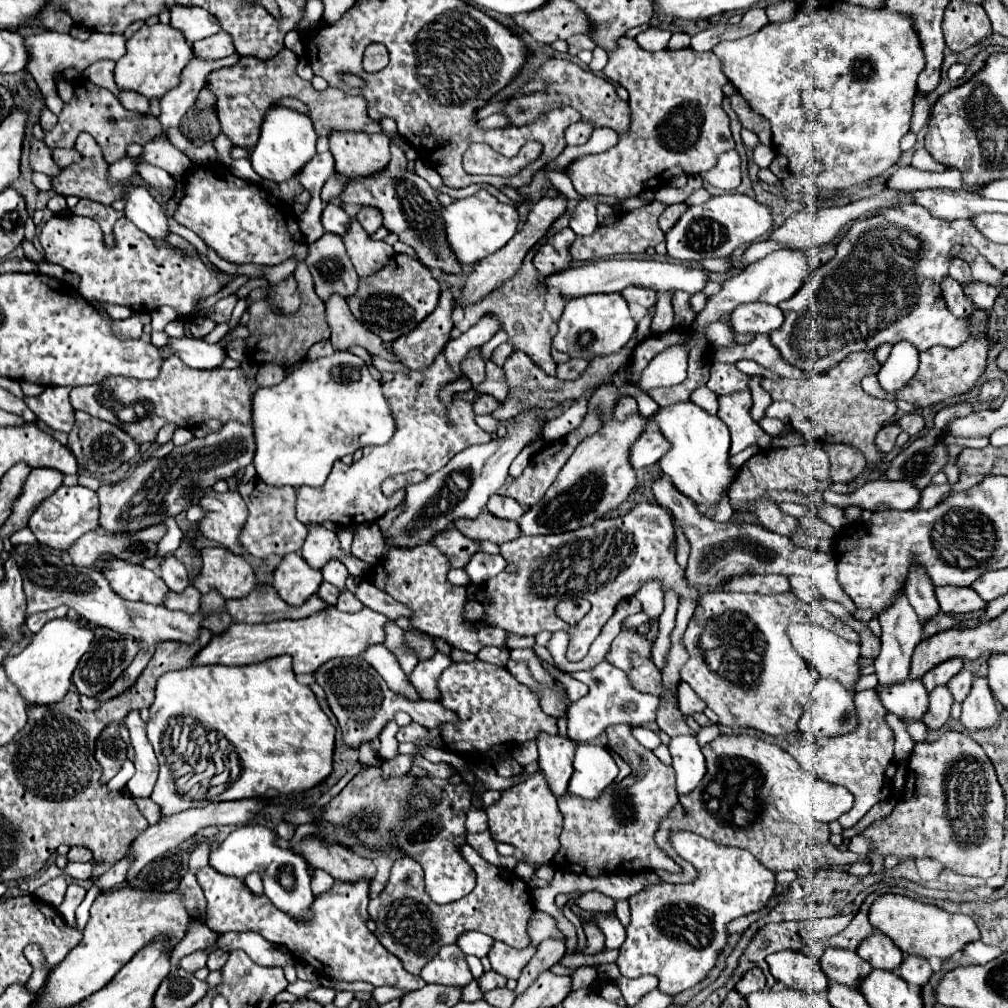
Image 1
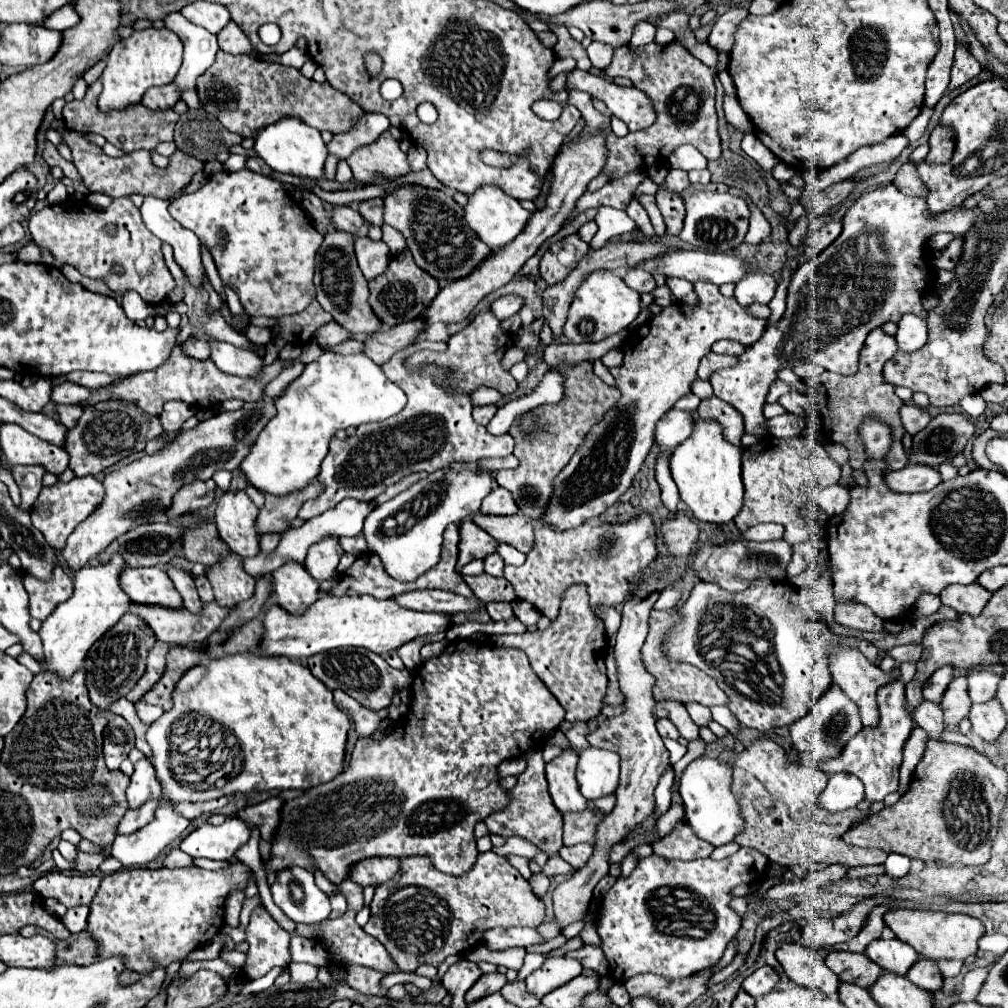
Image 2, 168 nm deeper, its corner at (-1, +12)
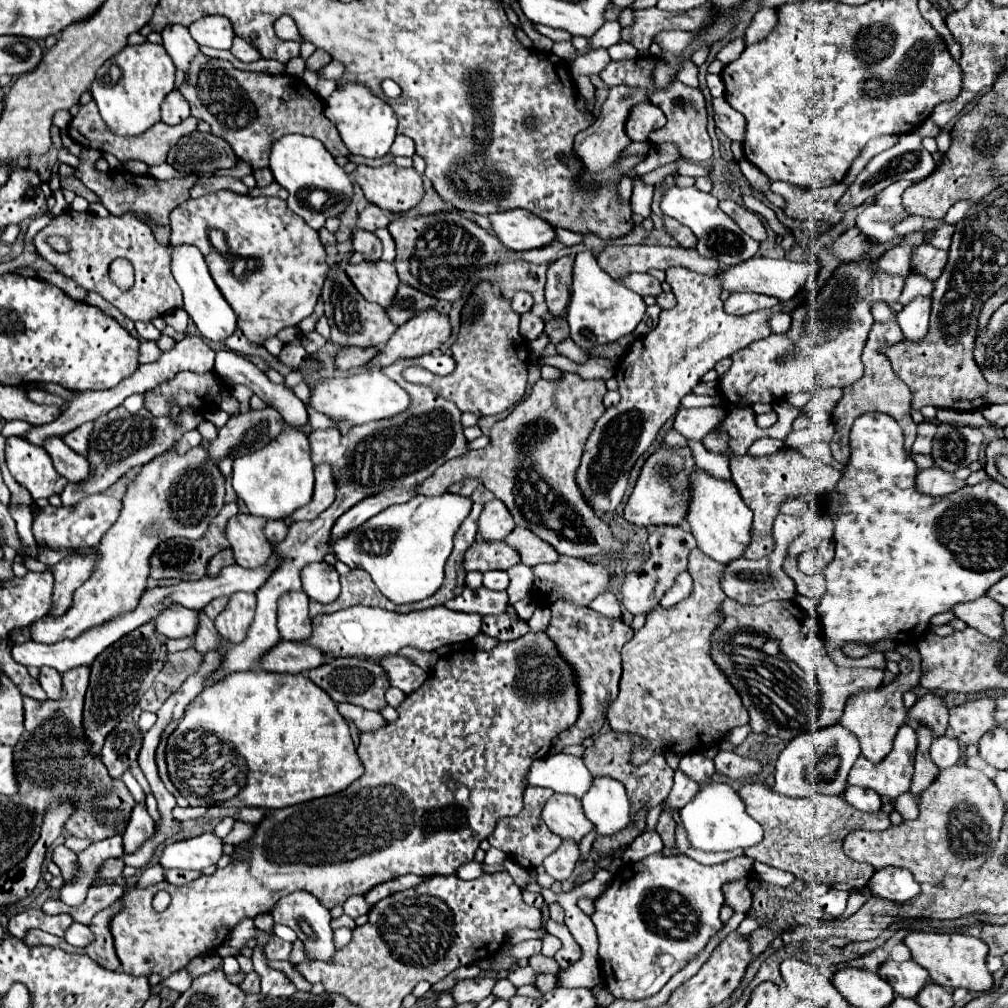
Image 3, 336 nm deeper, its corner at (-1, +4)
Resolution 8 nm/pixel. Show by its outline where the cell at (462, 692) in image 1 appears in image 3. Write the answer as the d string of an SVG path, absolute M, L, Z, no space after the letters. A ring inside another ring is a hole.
M527 633L515 641L507 641L507 643L499 643L495 649L491 651L479 651L473 647L467 649L459 649L459 651L451 651L447 655L443 655L437 665L433 667L433 671L429 671L423 687L419 687L419 691L413 691L411 695L407 695L407 699L399 705L399 719L395 723L387 723L385 727L371 731L371 733L361 733L361 743L357 747L357 755L361 765L365 767L365 773L353 781L345 791L339 791L335 795L329 797L319 797L315 801L307 801L307 803L299 803L299 805L291 805L291 807L283 807L283 809L271 809L267 811L267 815L263 817L263 821L257 825L257 833L255 839L251 839L251 851L247 857L239 857L239 853L233 853L233 861L231 865L227 865L225 869L217 869L213 875L201 875L195 881L189 881L185 885L171 885L169 881L161 881L155 883L147 889L139 889L135 885L125 885L125 893L121 901L121 909L119 915L113 915L111 919L111 935L115 939L115 951L117 957L121 961L121 969L129 975L161 975L163 979L167 979L173 971L183 969L185 965L189 965L189 961L197 955L203 955L211 949L217 949L225 943L227 935L231 933L231 929L245 917L255 917L257 913L263 911L271 911L273 905L289 895L291 891L299 891L305 889L309 893L313 893L325 907L335 907L335 905L343 905L345 899L349 899L351 895L363 895L367 893L367 889L375 887L377 883L395 879L399 875L405 873L413 873L413 875L457 875L457 869L469 861L473 861L473 855L479 847L479 843L483 839L489 837L489 833L493 833L497 821L501 817L511 817L517 815L523 809L523 791L525 791L525 775L531 767L531 763L539 757L547 757L553 745L553 739L563 733L565 729L569 729L577 717L579 717L579 697L577 697L577 687L575 687L575 679L573 673L569 669L567 663L563 663L563 659L559 659L553 643L547 639L545 633ZM465 787L469 791L467 797L457 797L455 791ZM165 889L171 895L171 905L157 913L151 905L153 895L157 891Z

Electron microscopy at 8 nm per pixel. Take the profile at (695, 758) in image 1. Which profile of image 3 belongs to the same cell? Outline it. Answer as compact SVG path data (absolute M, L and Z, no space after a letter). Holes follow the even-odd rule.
M721 781L703 783L697 795L679 811L679 815L681 815L681 825L687 831L689 845L699 851L715 853L715 851L745 849L757 845L763 839L761 825L747 815L741 797L729 783L727 785Z

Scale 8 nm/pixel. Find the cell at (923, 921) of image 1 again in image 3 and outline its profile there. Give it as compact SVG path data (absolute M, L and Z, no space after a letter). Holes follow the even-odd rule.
M909 931L903 939L909 947L913 961L923 965L929 971L931 981L943 987L965 987L969 991L989 991L993 985L991 973L985 967L987 945L979 937L971 937L965 933L937 933L937 931Z

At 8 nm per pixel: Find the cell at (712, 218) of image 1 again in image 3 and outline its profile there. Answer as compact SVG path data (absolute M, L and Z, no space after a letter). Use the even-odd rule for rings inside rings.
M673 185L661 197L661 211L669 217L675 217L679 223L687 225L697 237L695 249L699 251L699 255L717 259L721 267L729 267L729 265L737 265L741 261L747 261L759 249L759 243L755 239L751 239L747 233L743 233L739 229L739 225L727 213L723 213L719 209L719 201L711 193L703 193L695 187L681 189L681 187Z

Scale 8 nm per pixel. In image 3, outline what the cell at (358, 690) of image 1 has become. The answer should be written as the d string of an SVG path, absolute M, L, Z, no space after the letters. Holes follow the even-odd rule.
M363 657L329 659L327 663L311 669L309 679L317 683L335 703L347 701L347 703L353 703L371 711L381 711L383 707L387 707L385 691L391 687L387 683L387 673L383 671L383 667L379 667L379 663L373 663L369 659L363 659Z

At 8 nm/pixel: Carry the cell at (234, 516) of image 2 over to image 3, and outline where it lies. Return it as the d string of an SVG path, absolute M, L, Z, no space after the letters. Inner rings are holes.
M239 513L227 521L227 541L233 549L235 563L247 569L259 567L267 561L273 547L263 537L263 517Z

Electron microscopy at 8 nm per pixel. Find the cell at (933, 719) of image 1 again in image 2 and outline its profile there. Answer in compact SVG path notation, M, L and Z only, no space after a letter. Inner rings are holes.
M955 677L951 681L951 685L947 687L943 701L941 701L941 709L945 713L945 723L955 727L959 725L965 717L969 717L971 711L971 699L967 693L967 679L965 677Z

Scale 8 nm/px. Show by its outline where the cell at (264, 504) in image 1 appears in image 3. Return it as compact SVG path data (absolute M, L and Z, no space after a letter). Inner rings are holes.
M315 465L315 491L309 505L293 511L289 521L313 521L319 513L323 513L335 499L335 479L329 465Z

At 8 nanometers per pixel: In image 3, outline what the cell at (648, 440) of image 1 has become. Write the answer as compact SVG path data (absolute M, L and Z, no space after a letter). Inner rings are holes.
M705 407L705 409L679 409L673 429L681 433L687 441L701 441L723 417L723 411L717 407Z

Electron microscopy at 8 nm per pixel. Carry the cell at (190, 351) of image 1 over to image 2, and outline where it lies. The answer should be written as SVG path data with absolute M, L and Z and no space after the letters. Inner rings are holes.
M211 341L211 359L221 371L237 377L257 379L263 369L263 359L257 353L223 341Z

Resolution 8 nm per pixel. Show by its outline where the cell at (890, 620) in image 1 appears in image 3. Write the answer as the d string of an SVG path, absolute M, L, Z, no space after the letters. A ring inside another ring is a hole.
M909 725L899 727L899 731L897 731L897 735L895 735L895 741L893 741L891 753L889 753L885 759L881 759L879 763L871 763L869 759L863 759L863 755L859 755L859 759L855 761L855 765L853 765L851 771L849 771L847 783L849 783L849 785L863 787L863 789L873 789L873 791L879 793L881 797L887 797L887 799L893 801L895 797L899 797L901 793L909 791L909 787L911 787L915 747L917 747L917 735L915 735L915 731L913 731Z

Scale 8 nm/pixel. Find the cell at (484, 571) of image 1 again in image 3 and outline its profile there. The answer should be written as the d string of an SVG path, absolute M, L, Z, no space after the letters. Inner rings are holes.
M487 571L487 573L483 573L483 585L487 589L505 591L509 585L509 577L505 571Z

